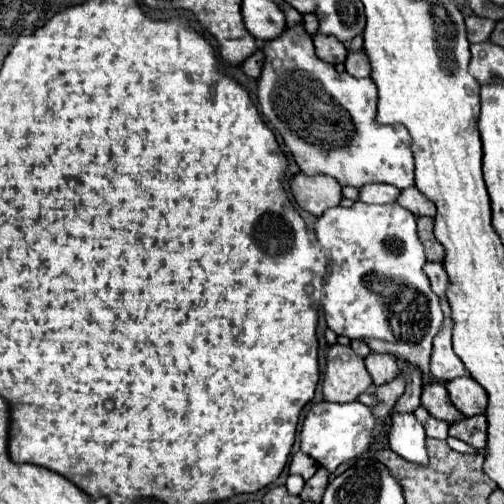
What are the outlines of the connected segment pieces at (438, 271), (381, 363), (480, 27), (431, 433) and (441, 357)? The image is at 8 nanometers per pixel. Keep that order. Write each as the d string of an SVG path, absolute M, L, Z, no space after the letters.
M428 262L428 264L424 266L424 272L426 272L428 278L430 278L430 284L432 284L434 294L438 294L440 298L446 298L446 292L448 292L450 280L448 280L448 274L446 274L446 270L442 268L442 264Z
M370 354L364 362L366 362L366 370L368 370L368 372L370 372L370 376L372 376L374 386L388 384L390 380L394 380L394 378L400 374L398 364L396 364L396 358L394 358L394 356Z
M466 16L466 32L468 32L468 40L472 44L476 42L486 42L494 30L494 20L490 18L480 18L480 16Z
M426 408L416 410L416 412L414 412L414 416L422 422L422 426L424 426L424 430L426 430L427 437L438 440L446 440L448 438L449 424L438 422L438 420L434 420L434 422L432 422L432 416L428 416L428 410L426 410Z
M444 304L444 328L440 330L440 334L433 341L432 348L432 376L436 382L450 382L458 376L466 374L466 368L462 364L462 360L454 354L452 347L452 330L453 321L450 318L450 310Z

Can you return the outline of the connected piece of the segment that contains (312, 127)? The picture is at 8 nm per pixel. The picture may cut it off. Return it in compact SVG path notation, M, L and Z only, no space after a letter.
M296 26L286 30L282 40L274 40L272 44L264 44L262 50L266 54L266 62L262 68L260 84L258 84L258 102L264 118L280 132L284 144L294 156L300 170L308 176L326 174L336 178L342 186L362 188L372 182L384 182L398 186L400 190L414 184L414 160L408 140L408 130L404 126L376 126L376 104L378 90L370 78L352 78L348 72L336 72L334 66L322 62L312 46L312 36L304 30L304 26Z

